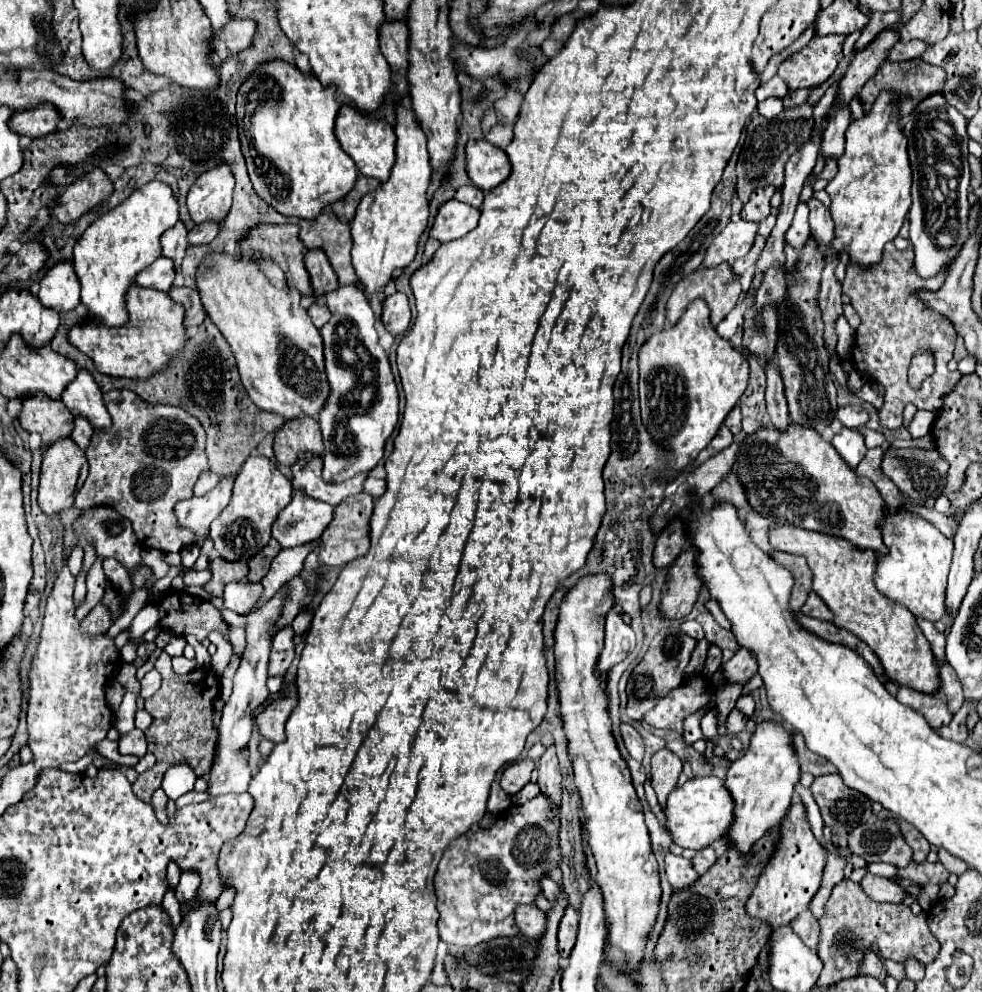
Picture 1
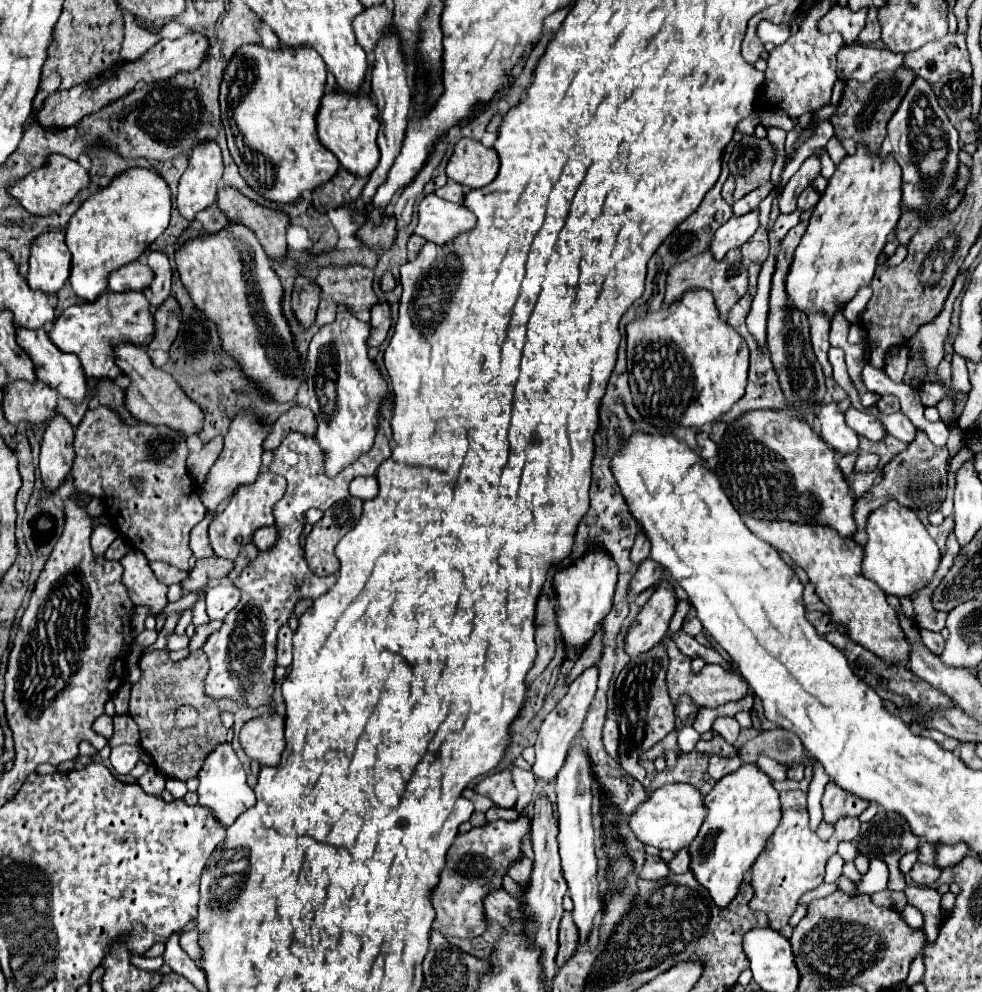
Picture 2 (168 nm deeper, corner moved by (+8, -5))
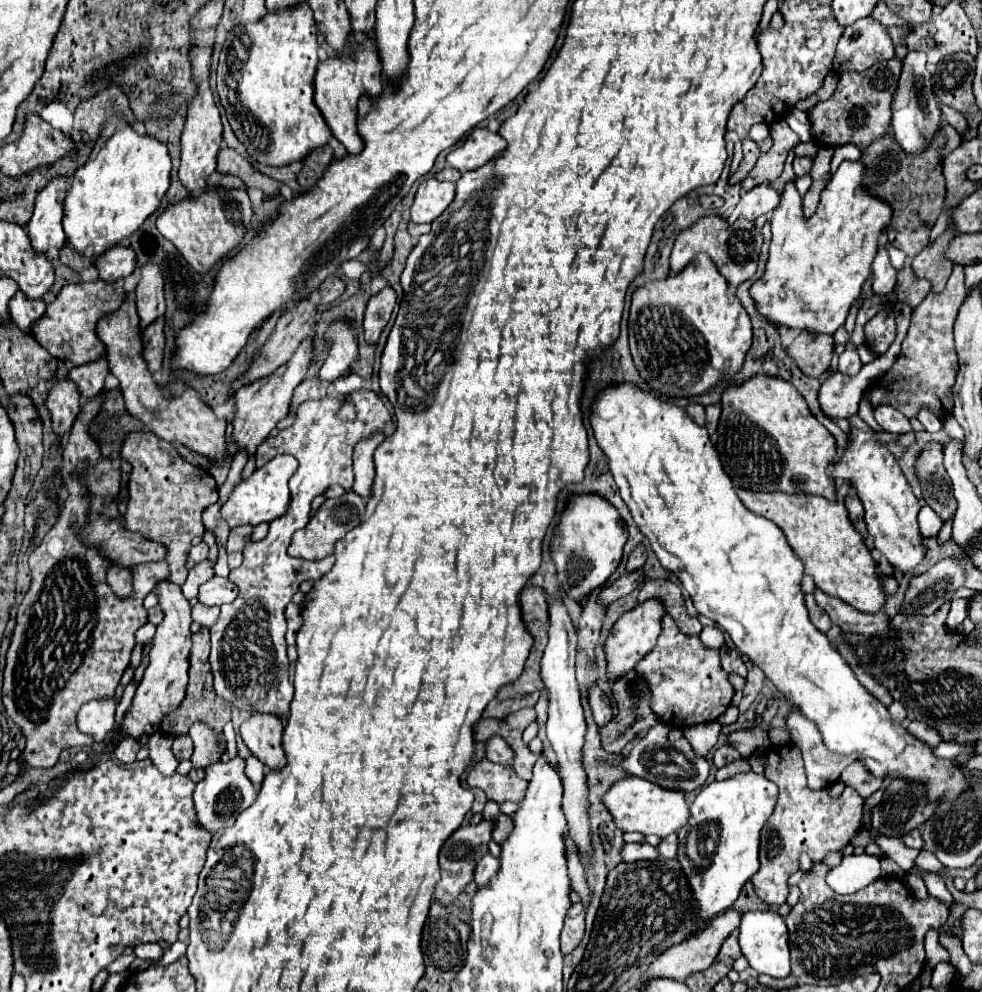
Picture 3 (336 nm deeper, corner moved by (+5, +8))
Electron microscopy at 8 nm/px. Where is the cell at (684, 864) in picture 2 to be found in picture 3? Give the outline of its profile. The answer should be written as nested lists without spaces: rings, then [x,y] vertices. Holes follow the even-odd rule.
[[[672,833],[668,837],[662,839],[662,843],[658,845],[658,851],[664,859],[676,859],[676,851],[678,851],[678,835]]]

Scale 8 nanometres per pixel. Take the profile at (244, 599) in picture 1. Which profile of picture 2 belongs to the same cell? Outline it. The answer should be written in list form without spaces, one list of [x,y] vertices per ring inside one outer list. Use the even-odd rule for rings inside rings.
[[[223,582],[219,586],[209,588],[205,602],[207,602],[207,614],[213,620],[223,620],[239,602],[241,592],[231,584],[231,582]]]

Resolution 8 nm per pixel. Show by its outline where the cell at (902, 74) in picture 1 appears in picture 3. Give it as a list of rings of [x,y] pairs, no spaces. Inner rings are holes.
[[[894,57],[888,61],[874,63],[868,71],[862,71],[862,73],[854,73],[854,71],[842,73],[834,95],[828,101],[818,103],[808,111],[814,139],[822,145],[840,147],[846,143],[854,143],[860,149],[866,149],[876,139],[888,135],[890,133],[888,123],[892,117],[890,103],[896,91],[900,71],[902,71],[902,61]]]

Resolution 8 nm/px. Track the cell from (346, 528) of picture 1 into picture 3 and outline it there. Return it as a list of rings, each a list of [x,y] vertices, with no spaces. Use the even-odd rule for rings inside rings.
[[[346,491],[344,495],[340,495],[336,499],[324,501],[322,507],[310,519],[310,523],[304,529],[296,531],[296,535],[292,537],[292,543],[288,547],[288,553],[292,557],[300,557],[300,559],[308,559],[308,561],[320,561],[320,559],[332,555],[334,543],[338,539],[342,539],[350,529],[354,529],[360,523],[360,519],[364,517],[364,505],[366,505],[366,501],[354,491]]]

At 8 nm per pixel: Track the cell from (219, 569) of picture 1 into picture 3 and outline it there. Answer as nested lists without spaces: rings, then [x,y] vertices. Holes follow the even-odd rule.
[[[202,541],[202,543],[198,543],[196,547],[192,547],[190,549],[190,555],[188,555],[188,569],[192,569],[196,563],[200,563],[200,561],[206,561],[208,559],[208,545]]]

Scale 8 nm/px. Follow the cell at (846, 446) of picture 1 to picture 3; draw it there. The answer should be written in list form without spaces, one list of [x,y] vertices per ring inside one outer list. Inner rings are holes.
[[[896,337],[892,347],[884,355],[864,365],[856,377],[846,377],[842,373],[828,375],[820,387],[820,397],[818,397],[822,411],[830,419],[854,417],[858,413],[862,391],[868,387],[868,383],[872,385],[876,379],[880,379],[880,375],[888,371],[888,367],[892,367],[898,353],[900,353],[900,337]]]

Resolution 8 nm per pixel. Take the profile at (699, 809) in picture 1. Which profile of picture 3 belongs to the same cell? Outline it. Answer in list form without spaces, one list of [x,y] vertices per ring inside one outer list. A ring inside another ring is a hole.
[[[626,777],[618,781],[606,795],[604,805],[612,813],[616,825],[622,831],[638,831],[642,835],[668,837],[676,833],[690,819],[690,809],[686,803],[686,791],[682,789],[664,789],[656,783],[650,783],[640,777]]]

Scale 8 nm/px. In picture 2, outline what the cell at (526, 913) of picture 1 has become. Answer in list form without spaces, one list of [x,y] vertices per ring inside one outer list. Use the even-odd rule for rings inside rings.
[[[499,888],[497,892],[489,892],[489,896],[485,896],[485,914],[487,918],[497,920],[501,926],[509,924],[509,916],[507,910],[509,908],[517,908],[517,900],[513,896],[509,896],[503,888]]]

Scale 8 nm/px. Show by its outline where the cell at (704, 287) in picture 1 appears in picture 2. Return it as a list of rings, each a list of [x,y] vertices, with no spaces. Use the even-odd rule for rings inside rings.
[[[707,250],[707,252],[701,252],[697,256],[693,256],[693,260],[685,260],[685,262],[679,262],[675,264],[671,270],[669,270],[669,276],[667,276],[667,294],[665,294],[665,304],[673,304],[685,290],[689,288],[707,288],[713,292],[715,296],[715,304],[719,308],[721,314],[729,312],[733,308],[733,304],[739,302],[741,296],[745,296],[747,292],[747,284],[749,284],[749,272],[747,272],[747,262],[743,260],[741,252],[739,250],[733,250],[733,252],[727,252],[723,256],[723,260],[715,260],[713,254]]]

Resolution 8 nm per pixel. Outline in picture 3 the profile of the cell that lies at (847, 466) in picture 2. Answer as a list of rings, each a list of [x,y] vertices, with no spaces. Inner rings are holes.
[[[846,480],[836,482],[836,501],[814,495],[764,495],[740,489],[738,495],[742,503],[756,515],[774,521],[786,535],[788,545],[802,559],[808,575],[814,577],[816,587],[824,593],[850,603],[862,613],[876,613],[884,609],[886,595],[882,589],[878,563],[874,561],[870,549],[864,545],[862,535],[854,529],[844,507],[844,497],[850,494],[851,484]]]

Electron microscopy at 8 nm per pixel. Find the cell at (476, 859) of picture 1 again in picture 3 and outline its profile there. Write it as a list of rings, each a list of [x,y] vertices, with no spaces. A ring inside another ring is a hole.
[[[480,821],[478,825],[462,825],[448,837],[448,841],[444,843],[444,847],[440,851],[442,879],[436,885],[436,893],[434,893],[434,899],[440,905],[450,907],[458,899],[458,895],[464,891],[464,887],[474,879],[476,863],[488,853],[488,843],[492,839],[492,831],[494,831],[494,821]]]

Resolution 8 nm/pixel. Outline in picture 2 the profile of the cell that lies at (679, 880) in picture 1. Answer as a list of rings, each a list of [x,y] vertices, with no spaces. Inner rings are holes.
[[[647,856],[645,858],[645,864],[643,864],[641,872],[639,872],[639,876],[645,878],[645,880],[659,880],[659,878],[663,878],[667,874],[669,874],[667,862],[663,862],[657,856]]]

